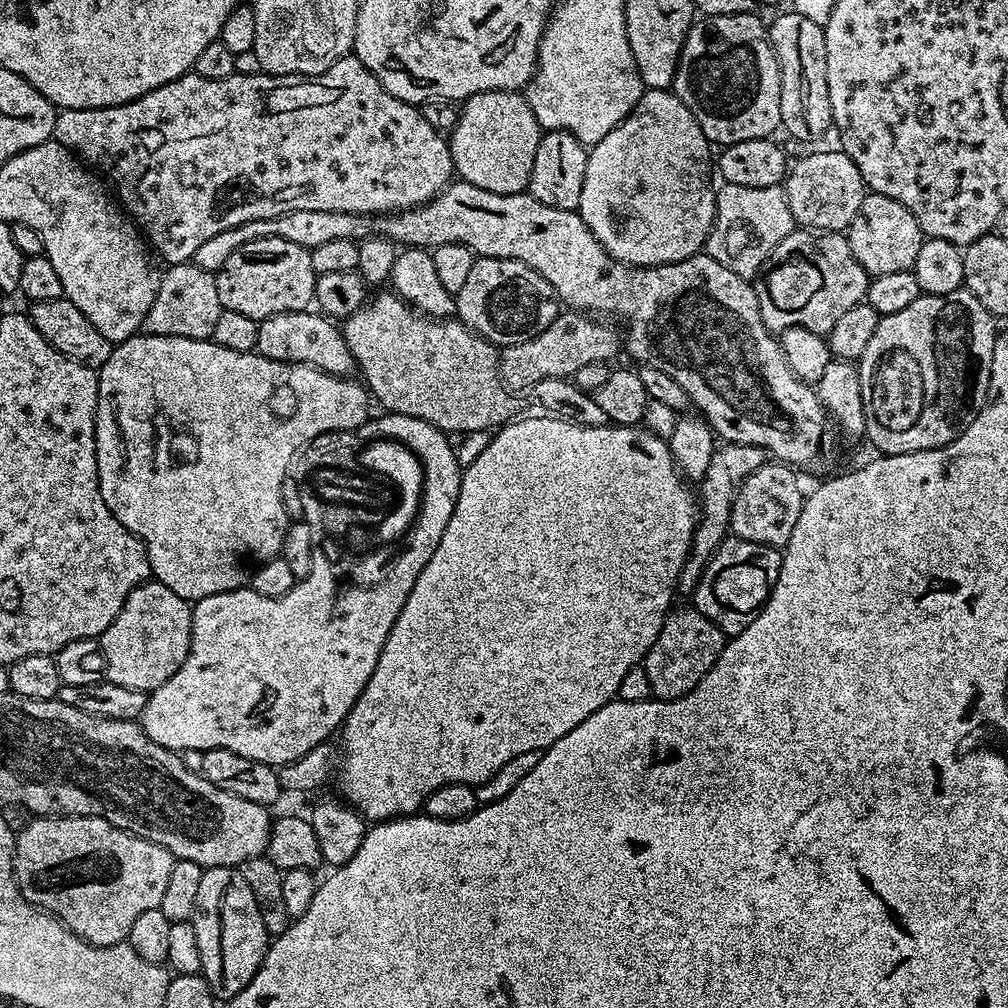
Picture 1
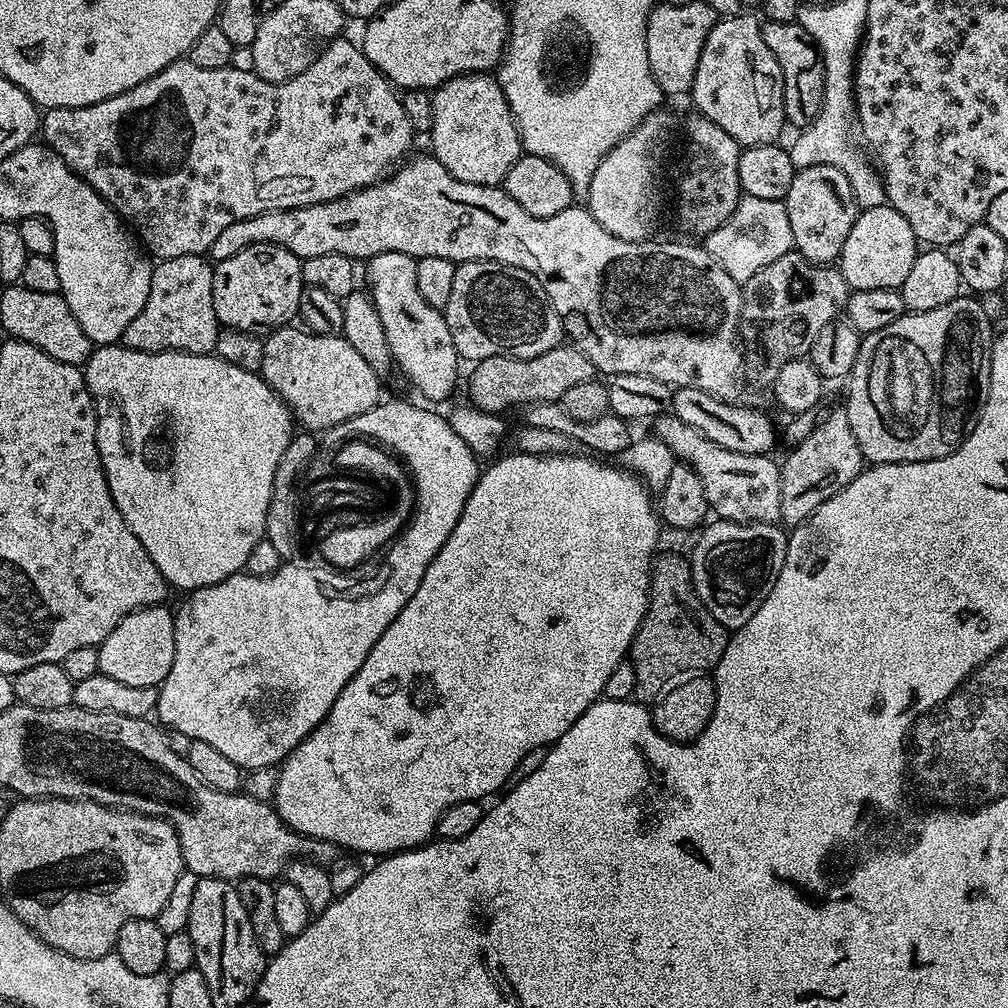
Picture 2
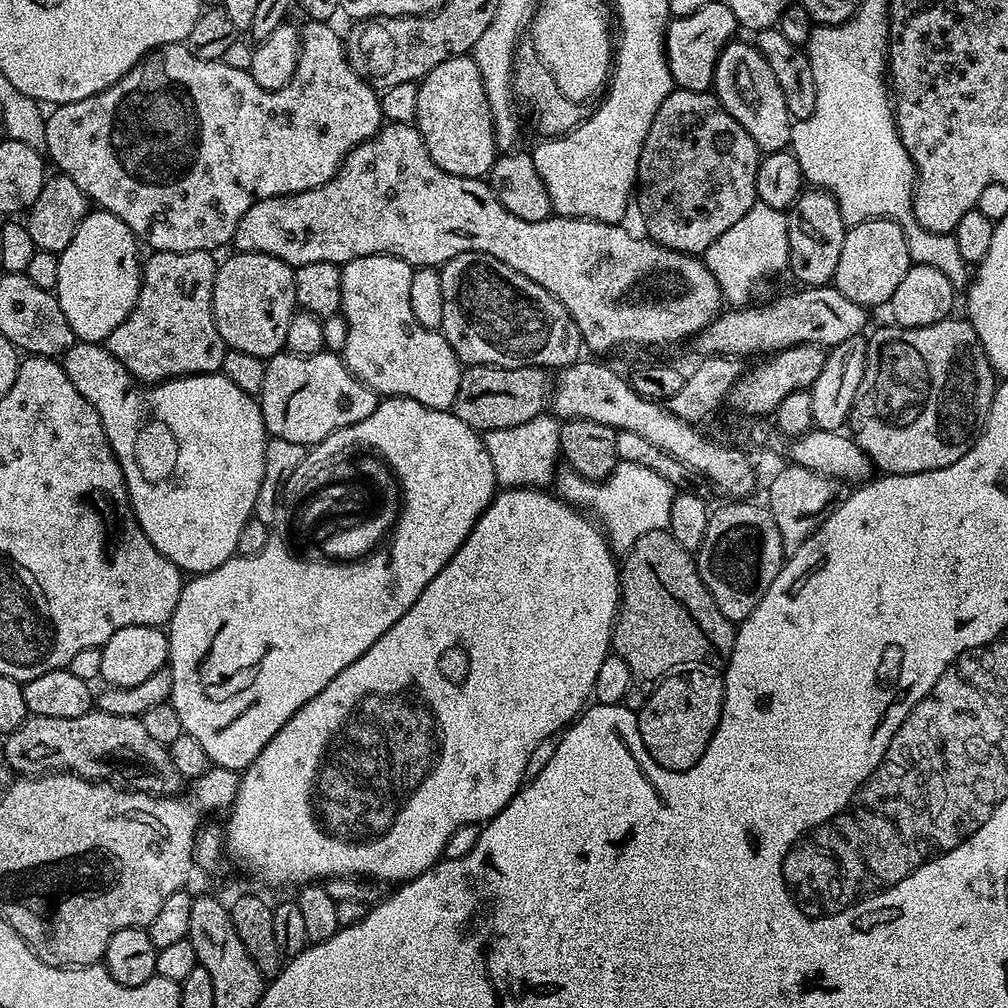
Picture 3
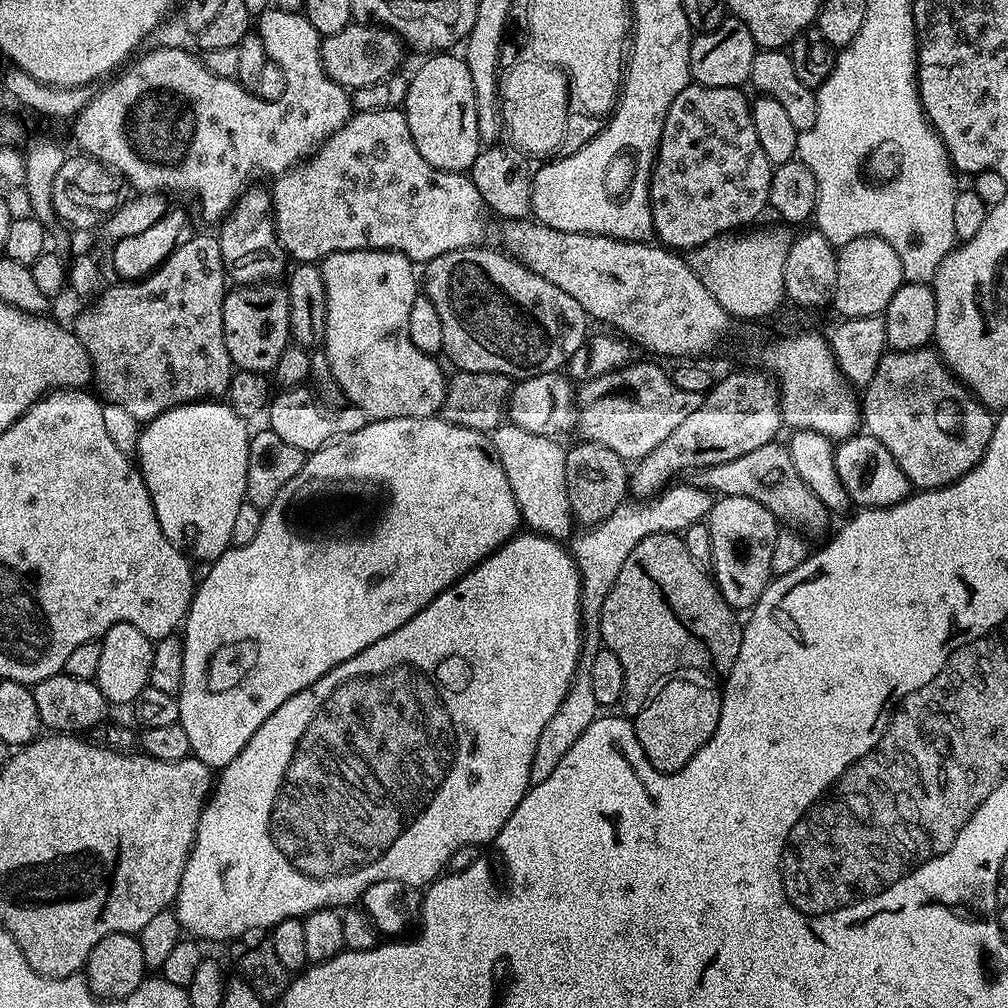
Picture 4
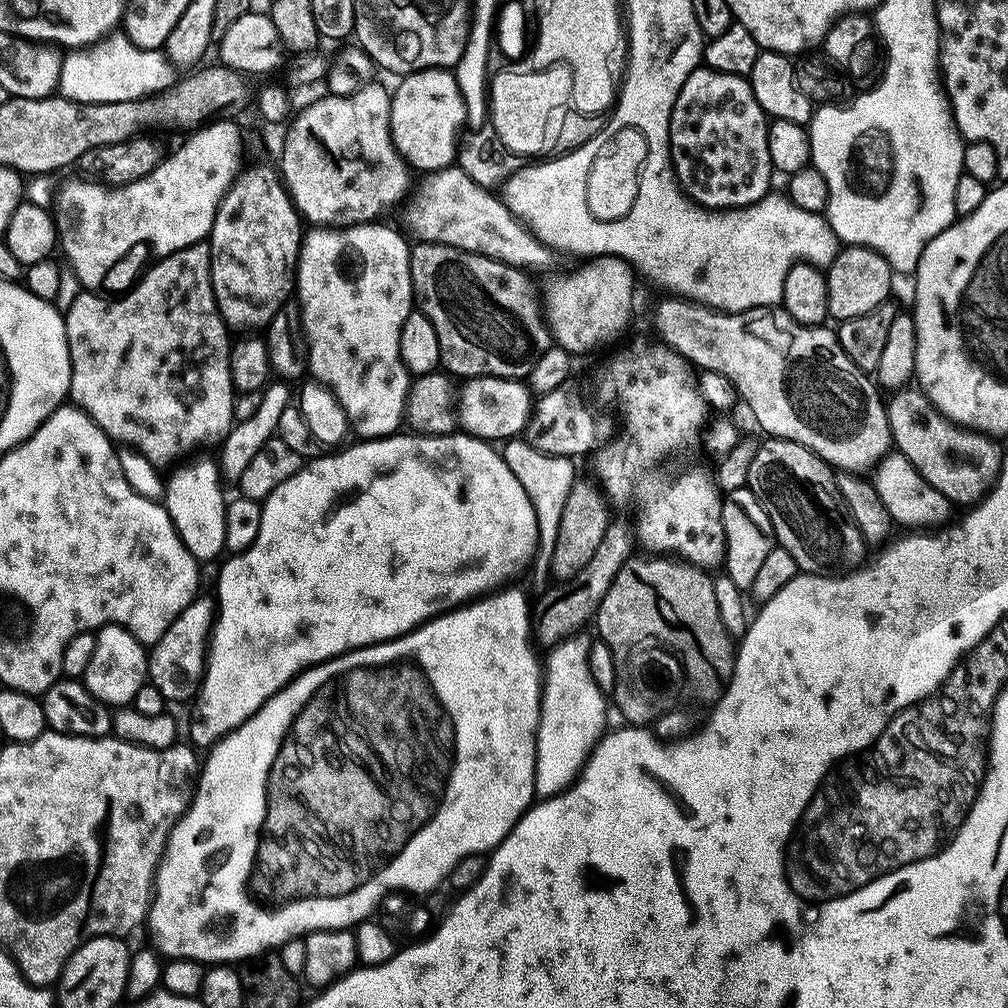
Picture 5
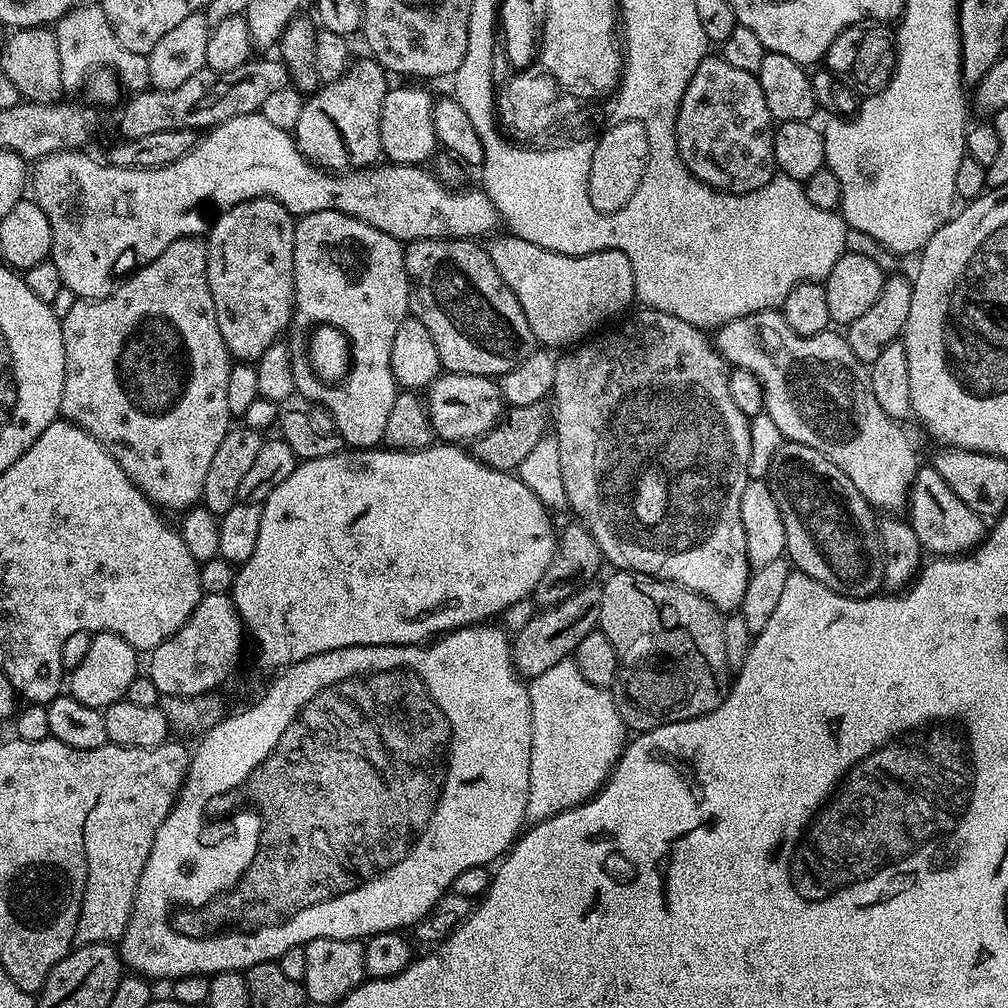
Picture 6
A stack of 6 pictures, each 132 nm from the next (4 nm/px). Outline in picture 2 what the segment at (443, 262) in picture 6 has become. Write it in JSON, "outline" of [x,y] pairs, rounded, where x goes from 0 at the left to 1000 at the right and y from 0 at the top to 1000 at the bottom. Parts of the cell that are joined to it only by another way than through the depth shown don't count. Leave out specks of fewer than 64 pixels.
{"outline":[[[458,258],[450,268],[446,300],[439,306],[446,335],[450,335],[457,358],[471,359],[491,353],[534,355],[561,336],[560,320],[554,315],[538,280],[514,264],[489,258]]]}

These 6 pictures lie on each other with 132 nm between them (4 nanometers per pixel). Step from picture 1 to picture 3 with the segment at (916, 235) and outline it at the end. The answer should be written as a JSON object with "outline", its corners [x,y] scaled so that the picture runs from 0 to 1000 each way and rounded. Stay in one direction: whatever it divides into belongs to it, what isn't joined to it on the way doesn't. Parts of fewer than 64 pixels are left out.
{"outline":[[[860,218],[841,226],[835,240],[835,253],[831,256],[831,268],[827,285],[843,300],[851,300],[858,308],[866,308],[872,302],[880,303],[887,288],[899,276],[906,263],[901,247],[901,237],[894,222],[887,218]]]}

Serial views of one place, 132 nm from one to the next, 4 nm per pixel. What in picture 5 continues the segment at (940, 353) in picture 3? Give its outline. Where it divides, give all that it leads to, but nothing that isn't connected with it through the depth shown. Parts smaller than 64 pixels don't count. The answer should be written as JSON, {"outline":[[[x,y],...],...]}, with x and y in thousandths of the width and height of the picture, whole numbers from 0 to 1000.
{"outline":[[[894,384],[885,394],[880,394],[879,406],[881,409],[881,423],[885,428],[885,438],[888,447],[893,448],[911,466],[911,470],[919,476],[931,490],[935,490],[938,495],[944,497],[945,501],[963,501],[972,493],[977,491],[981,482],[987,477],[992,468],[992,458],[994,449],[985,434],[969,429],[967,425],[959,425],[948,420],[940,413],[937,412],[925,401],[925,398],[917,391],[912,384]]]}

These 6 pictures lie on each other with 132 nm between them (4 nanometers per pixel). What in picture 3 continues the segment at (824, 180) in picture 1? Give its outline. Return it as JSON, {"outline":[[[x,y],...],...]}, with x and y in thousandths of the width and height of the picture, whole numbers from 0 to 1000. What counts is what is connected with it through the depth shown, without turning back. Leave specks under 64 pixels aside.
{"outline":[[[803,186],[794,191],[790,201],[781,211],[782,231],[784,232],[784,252],[782,266],[803,286],[816,286],[829,277],[831,256],[835,253],[835,240],[841,226],[831,208],[831,200],[816,187]]]}

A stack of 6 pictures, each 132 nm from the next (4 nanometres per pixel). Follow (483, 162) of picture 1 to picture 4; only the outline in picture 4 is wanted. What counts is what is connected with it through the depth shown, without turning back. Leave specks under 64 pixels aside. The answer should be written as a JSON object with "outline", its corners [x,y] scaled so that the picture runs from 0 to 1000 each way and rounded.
{"outline":[[[429,54],[413,72],[408,72],[405,92],[399,104],[415,153],[439,171],[463,172],[475,153],[476,111],[470,77],[459,55]]]}

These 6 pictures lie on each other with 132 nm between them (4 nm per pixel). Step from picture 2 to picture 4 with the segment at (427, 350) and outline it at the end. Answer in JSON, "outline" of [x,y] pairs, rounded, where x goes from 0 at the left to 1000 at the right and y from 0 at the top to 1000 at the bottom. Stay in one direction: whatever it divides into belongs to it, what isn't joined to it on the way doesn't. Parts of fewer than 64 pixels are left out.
{"outline":[[[360,246],[350,250],[332,250],[319,259],[319,269],[321,272],[321,297],[320,301],[325,302],[325,307],[319,310],[319,341],[321,337],[321,349],[325,352],[325,365],[329,368],[329,373],[333,376],[335,384],[341,388],[341,393],[345,396],[346,402],[358,405],[362,414],[369,417],[382,417],[383,415],[419,415],[420,413],[434,412],[439,406],[444,377],[440,369],[437,366],[436,356],[433,353],[425,353],[411,339],[407,339],[407,304],[411,304],[415,293],[415,270],[412,270],[410,259],[397,250],[383,250],[379,246]]]}

